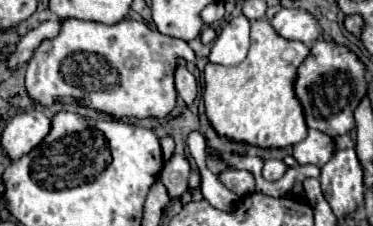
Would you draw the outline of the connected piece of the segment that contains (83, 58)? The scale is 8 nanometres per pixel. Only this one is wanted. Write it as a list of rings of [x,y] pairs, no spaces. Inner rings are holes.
[[[64,19],[60,35],[44,41],[28,61],[26,91],[36,105],[48,107],[60,99],[74,99],[84,107],[114,117],[164,119],[176,107],[174,69],[180,57],[194,57],[188,43],[152,31],[142,21],[122,19],[120,23],[104,25]]]

